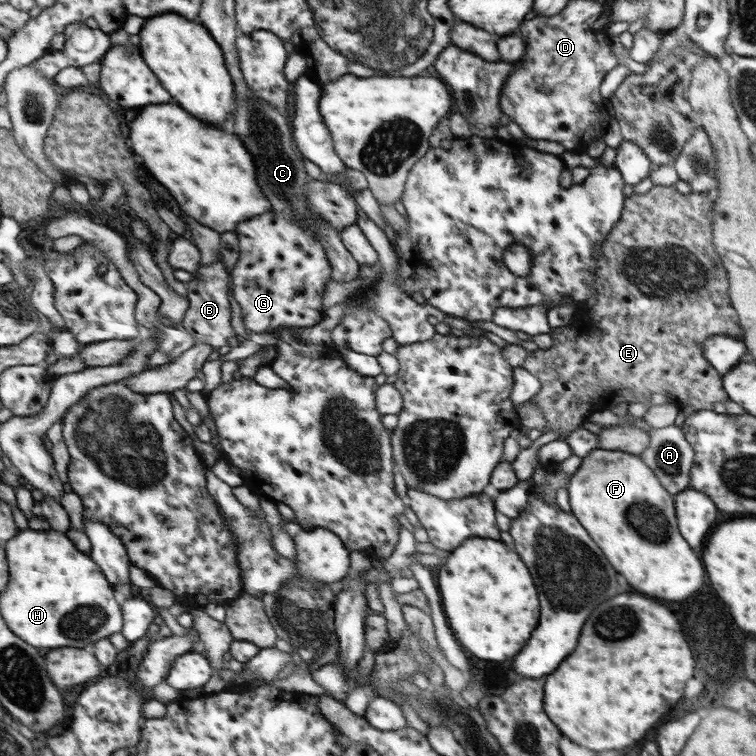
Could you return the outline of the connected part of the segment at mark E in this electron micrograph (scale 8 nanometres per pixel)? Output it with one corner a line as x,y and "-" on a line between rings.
649,185
648,192
645,194
635,194
626,200
625,209
621,212
621,219
614,226
613,231
600,243
601,252
598,267
595,268
595,289
597,295
593,299
590,314
594,316
593,324
600,330
592,332
584,322
571,322
562,328
554,328
551,332
553,343
548,349
538,349
530,351
521,366
534,376
538,377
541,387
540,390
529,400
536,408
542,412
546,420
545,431
555,430
561,437
567,436
573,430
580,427
586,416
596,410
610,408
616,401
626,403
642,402
650,403
652,394
668,394
670,398
675,398
679,402
680,408
693,408
697,410
711,410
716,402
726,402
729,399
724,387
724,375
715,369
710,361
703,355
703,344
705,340
714,335
728,335
741,338
744,330
739,324
739,316
736,309
732,306
729,297
729,278
727,270
720,261
720,255
716,253
713,243
712,224
714,224
714,214
712,214
712,197
706,193
683,194
670,185

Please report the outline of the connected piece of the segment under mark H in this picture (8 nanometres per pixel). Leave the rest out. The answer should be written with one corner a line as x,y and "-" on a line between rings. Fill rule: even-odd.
28,528
5,544
14,580
2,594
2,612
26,642
38,648
84,649
123,632
125,611
116,600
115,586
93,556
78,550
68,534

